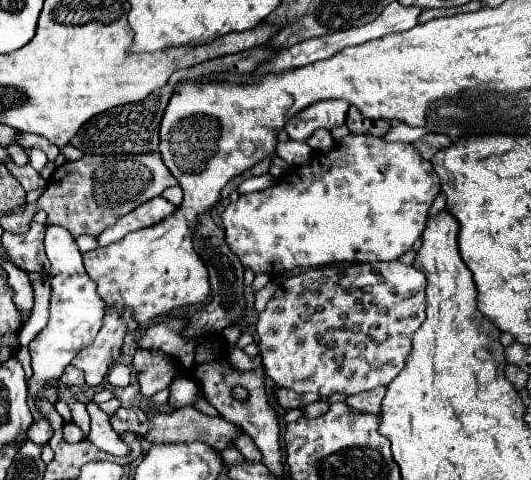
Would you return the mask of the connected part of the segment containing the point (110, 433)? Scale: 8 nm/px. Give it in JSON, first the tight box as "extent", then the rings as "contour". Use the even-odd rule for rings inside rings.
{"extent":[86,403,130,457],"contour":[[[88,403],[86,405],[88,409],[88,415],[92,419],[92,429],[90,429],[90,435],[88,439],[102,451],[110,453],[110,455],[116,455],[116,457],[126,457],[130,455],[130,445],[112,429],[110,425],[110,417],[108,413],[104,413],[96,403]]]}

